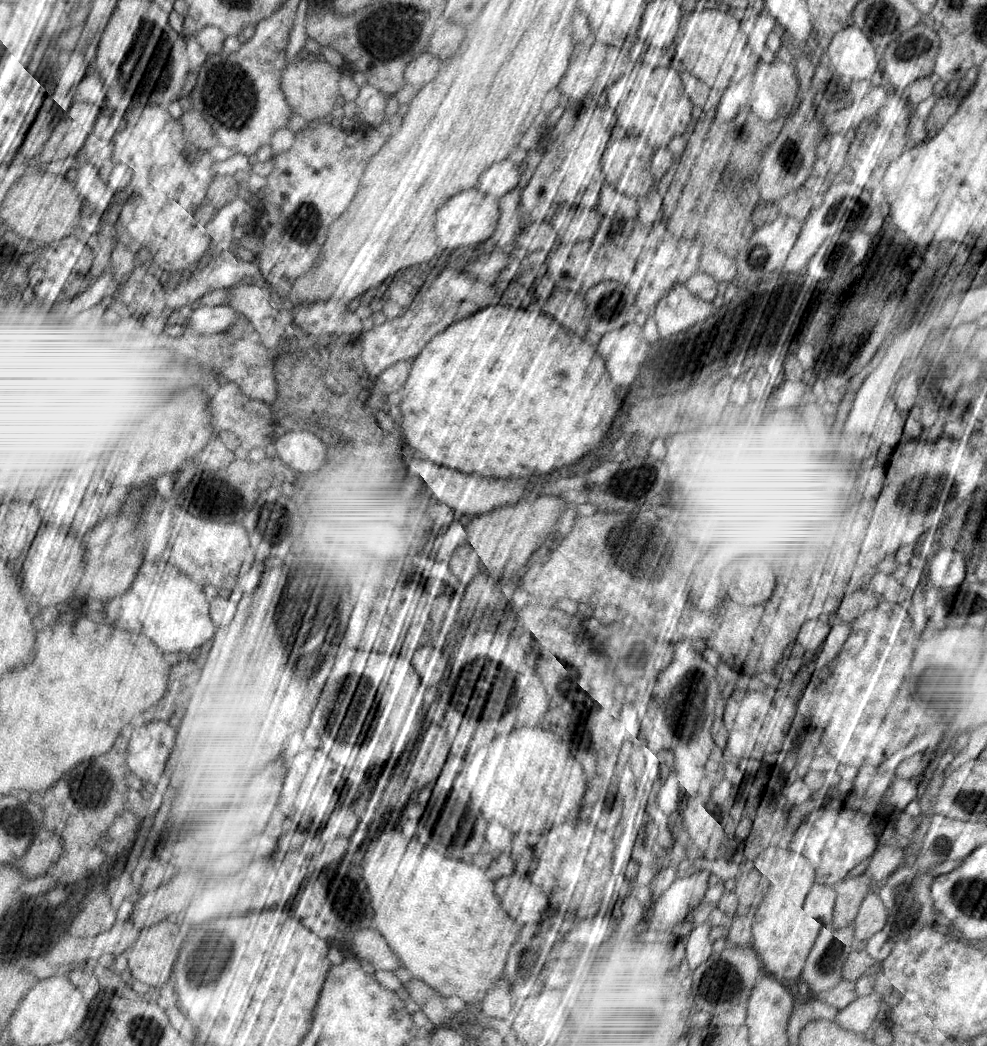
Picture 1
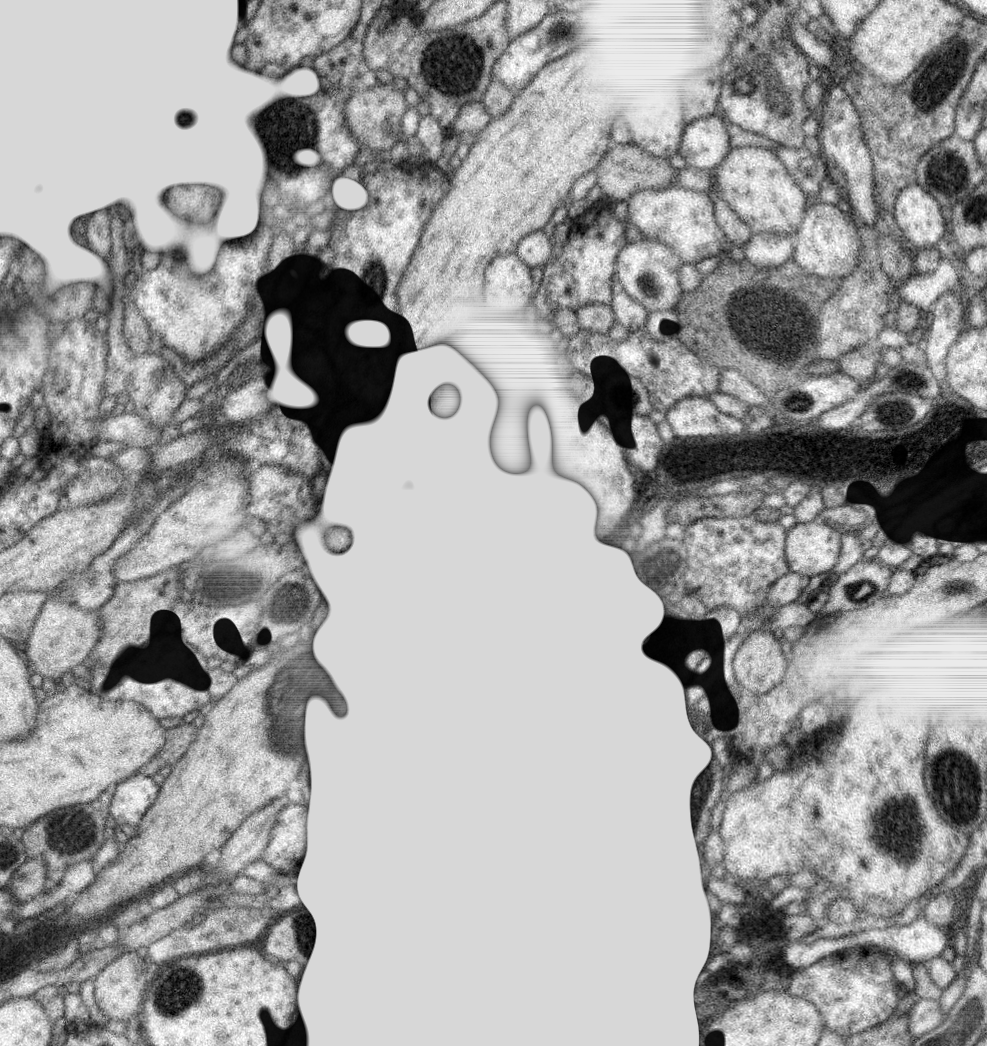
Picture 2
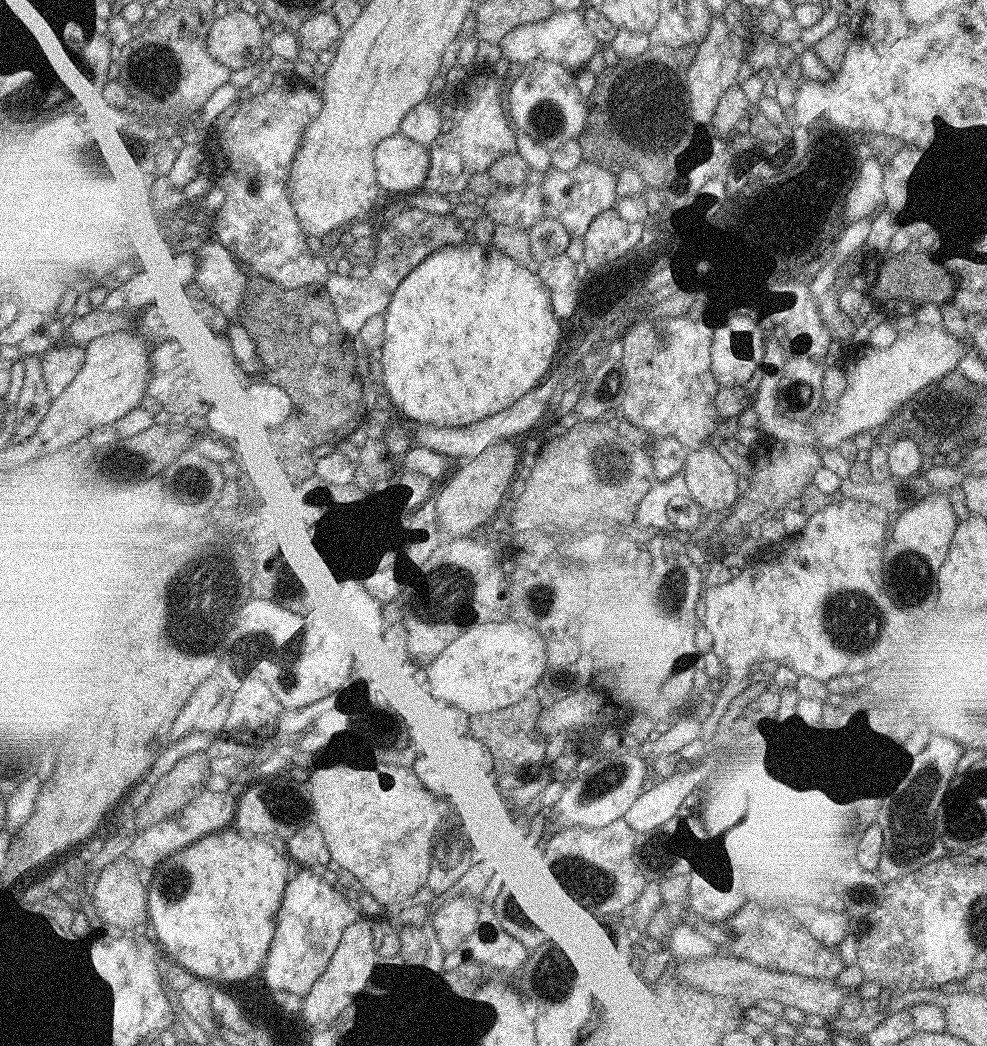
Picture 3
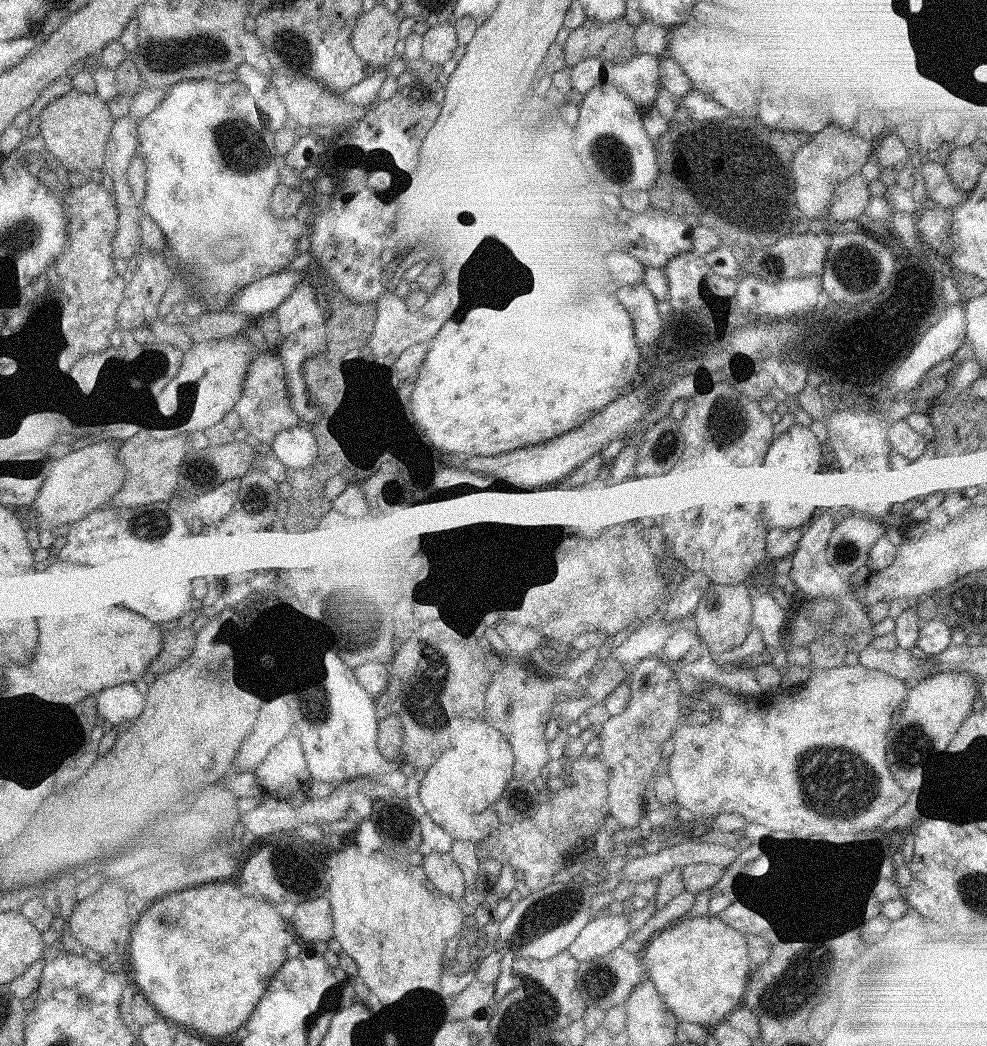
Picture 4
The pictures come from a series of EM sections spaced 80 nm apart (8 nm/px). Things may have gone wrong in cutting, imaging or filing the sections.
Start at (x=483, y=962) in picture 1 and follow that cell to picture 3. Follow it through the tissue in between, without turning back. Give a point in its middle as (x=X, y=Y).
(x=377, y=823)

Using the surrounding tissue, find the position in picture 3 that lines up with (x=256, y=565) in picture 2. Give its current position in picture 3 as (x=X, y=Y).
(x=149, y=445)

